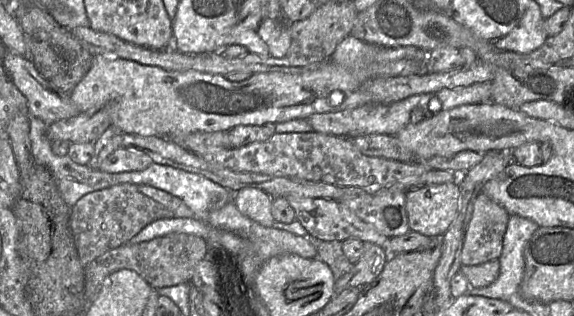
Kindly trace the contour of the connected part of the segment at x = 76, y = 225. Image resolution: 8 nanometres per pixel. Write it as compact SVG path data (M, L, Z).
M119 184L80 198L71 208L69 227L84 267L91 261L126 243L153 221L164 218L196 218L185 202L148 185Z

